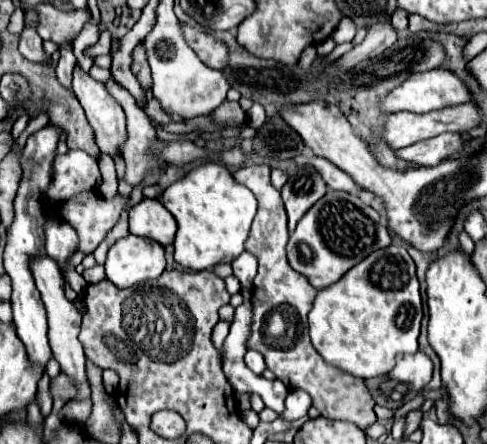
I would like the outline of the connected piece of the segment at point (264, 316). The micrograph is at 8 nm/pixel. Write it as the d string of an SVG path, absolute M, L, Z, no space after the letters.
M242 166L236 170L234 180L250 188L258 200L258 214L252 222L252 232L248 238L246 250L250 250L258 258L258 274L254 278L252 288L252 334L248 338L248 348L258 350L266 366L276 374L276 378L286 388L302 388L312 396L312 404L320 410L324 418L352 422L358 428L366 428L376 422L374 414L374 398L368 392L368 386L362 378L354 378L352 374L338 370L326 364L320 354L310 344L308 336L308 312L316 298L314 286L302 278L296 270L290 268L286 260L286 244L288 244L288 226L286 212L280 198L280 192L270 184L270 166Z

